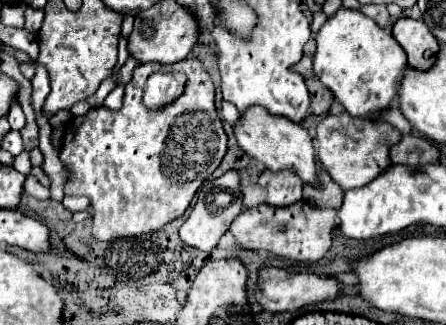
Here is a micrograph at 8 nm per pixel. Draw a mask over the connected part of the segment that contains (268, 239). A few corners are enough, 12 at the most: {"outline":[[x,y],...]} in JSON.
{"outline":[[306,201],[244,209],[230,233],[244,249],[318,261],[334,209]]}

